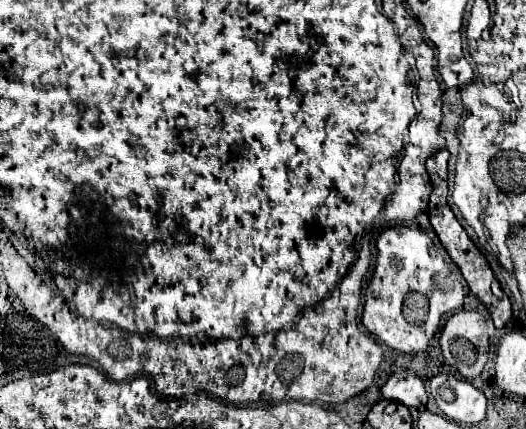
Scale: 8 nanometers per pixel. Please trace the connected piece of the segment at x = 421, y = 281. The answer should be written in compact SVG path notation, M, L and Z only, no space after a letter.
M391 226L377 236L373 284L367 290L363 326L397 352L421 352L435 336L441 316L463 308L461 272L445 262L431 238L419 228Z

